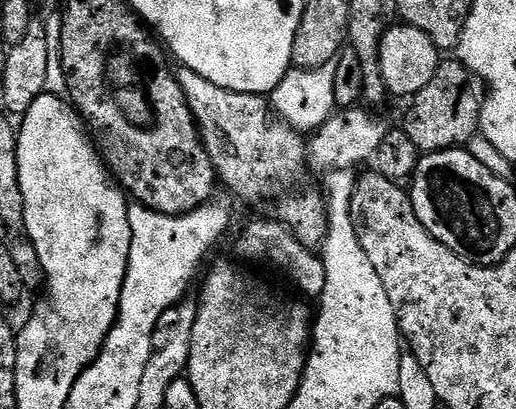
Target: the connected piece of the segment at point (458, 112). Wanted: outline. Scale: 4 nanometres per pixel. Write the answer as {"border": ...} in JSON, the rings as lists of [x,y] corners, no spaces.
{"border":[[[456,59],[442,60],[431,83],[427,83],[427,87],[423,87],[423,91],[416,93],[408,102],[409,110],[403,122],[407,139],[415,143],[421,155],[468,146],[469,140],[479,133],[482,100],[482,86],[469,72],[469,68]]]}

